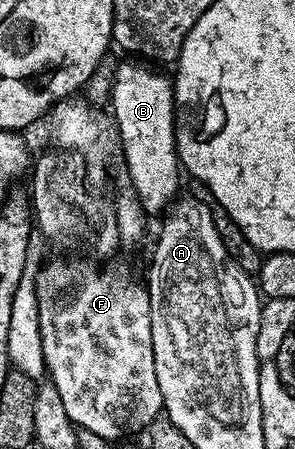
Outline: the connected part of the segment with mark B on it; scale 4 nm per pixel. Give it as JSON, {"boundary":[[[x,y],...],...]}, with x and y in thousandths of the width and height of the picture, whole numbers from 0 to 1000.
{"boundary":[[[424,129],[424,136],[417,136],[410,145],[403,140],[393,145],[383,165],[383,200],[376,207],[376,256],[386,272],[397,276],[403,298],[414,307],[417,343],[427,347],[427,370],[431,379],[441,383],[437,401],[447,410],[454,432],[464,437],[464,443],[478,448],[478,461],[505,477],[546,470],[546,474],[556,474],[563,465],[576,461],[580,450],[603,443],[607,430],[600,430],[600,425],[607,425],[610,419],[617,425],[620,419],[620,401],[614,410],[620,376],[614,372],[614,359],[600,354],[600,310],[593,307],[593,290],[600,287],[600,234],[586,218],[586,183],[569,167],[559,171],[542,158],[556,160],[542,149],[522,147],[515,140],[495,138],[488,131]]]}

